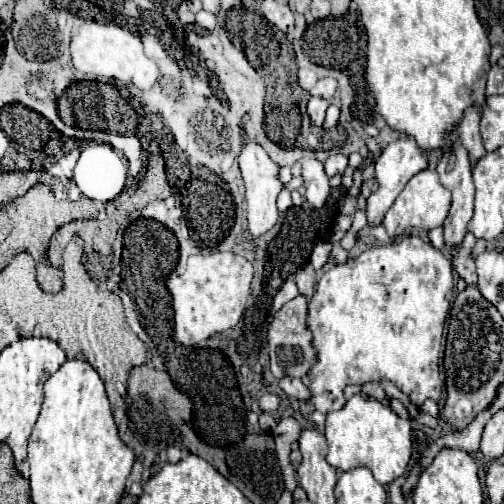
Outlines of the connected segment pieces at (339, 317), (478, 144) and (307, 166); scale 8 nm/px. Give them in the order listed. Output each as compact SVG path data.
M418 235L402 237L388 247L370 247L358 257L348 259L344 265L334 265L324 271L308 307L308 329L312 331L312 343L318 349L316 365L308 373L312 381L310 389L314 407L322 413L342 409L346 403L342 395L346 385L362 385L366 381L382 379L390 379L392 383L396 383L400 391L410 395L416 405L422 405L424 399L438 401L442 395L438 361L452 291L454 277L450 261L442 255L442 251L434 249Z
M474 105L474 107L466 109L466 115L462 117L462 121L458 125L458 141L468 149L472 167L478 159L482 159L486 155L486 149L484 149L482 139L480 139L478 123L480 123L480 115L478 115L478 107Z
M302 157L302 179L306 187L306 199L314 209L320 209L328 195L330 195L330 185L328 185L328 175L324 173L324 165L316 157Z

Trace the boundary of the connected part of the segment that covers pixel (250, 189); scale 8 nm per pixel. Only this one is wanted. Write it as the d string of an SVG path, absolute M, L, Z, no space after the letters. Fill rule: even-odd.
M242 133L242 149L240 149L240 171L242 179L246 183L246 203L248 203L248 229L254 239L270 231L278 221L278 209L276 209L276 197L282 191L282 183L278 181L278 165L268 157L268 153L262 149L262 145L252 143L246 133Z

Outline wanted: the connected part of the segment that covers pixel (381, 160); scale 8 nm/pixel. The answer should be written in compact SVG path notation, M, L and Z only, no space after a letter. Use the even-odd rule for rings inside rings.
M400 137L398 141L390 143L382 155L376 159L376 179L378 179L378 189L374 193L368 195L366 199L366 221L368 227L376 227L382 223L386 211L392 207L392 203L396 201L396 197L400 195L400 191L404 189L404 185L410 181L412 175L416 175L418 171L428 167L428 155L424 151L420 151L420 147L416 145L416 141L412 141L410 137Z

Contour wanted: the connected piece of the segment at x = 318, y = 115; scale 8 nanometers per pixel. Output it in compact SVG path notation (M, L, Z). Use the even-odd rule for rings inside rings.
M310 97L310 99L308 99L308 115L310 115L310 119L312 119L316 125L322 125L322 123L324 123L326 109L328 109L326 99L322 99L322 97Z

